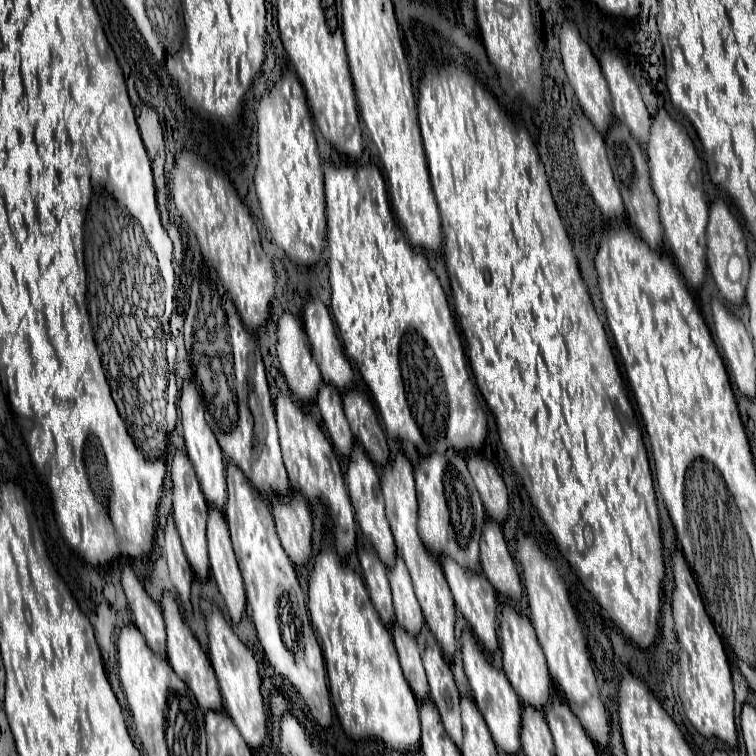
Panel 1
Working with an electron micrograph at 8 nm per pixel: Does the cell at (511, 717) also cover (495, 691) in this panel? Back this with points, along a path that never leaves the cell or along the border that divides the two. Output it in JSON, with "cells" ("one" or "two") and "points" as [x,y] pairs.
{"cells":"one","points":[[501,704]]}

